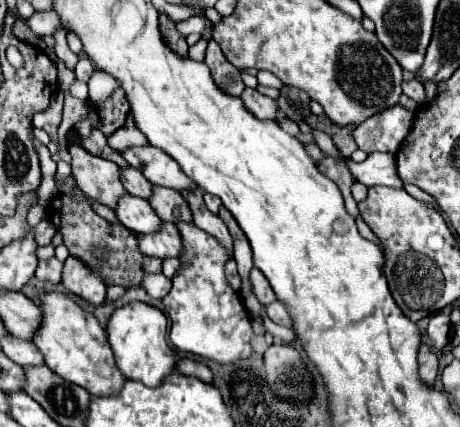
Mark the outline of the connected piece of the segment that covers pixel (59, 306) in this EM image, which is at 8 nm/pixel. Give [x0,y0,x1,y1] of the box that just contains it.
[35,292,127,398]

